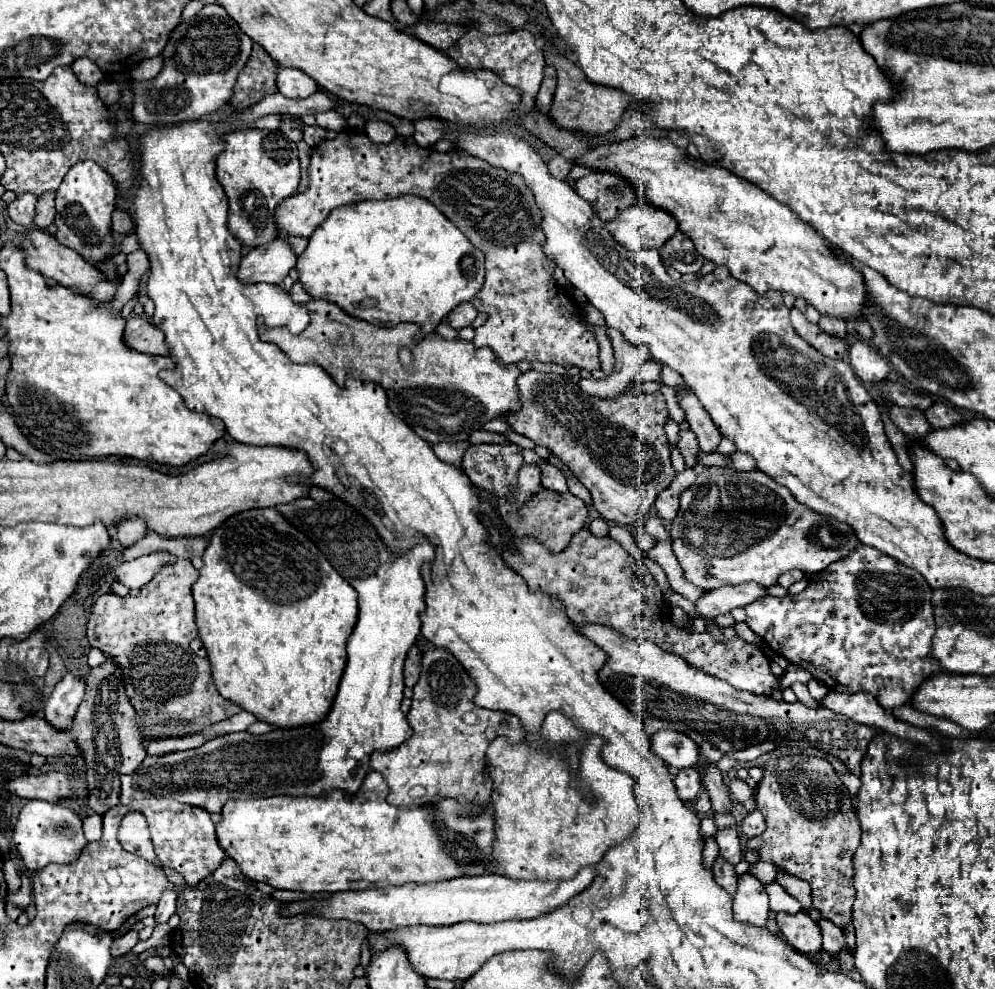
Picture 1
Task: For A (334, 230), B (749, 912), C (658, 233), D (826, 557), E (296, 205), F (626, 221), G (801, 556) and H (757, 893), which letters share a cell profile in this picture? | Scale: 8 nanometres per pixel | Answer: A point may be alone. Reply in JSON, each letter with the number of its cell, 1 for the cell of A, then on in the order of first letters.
{"A":1,"B":2,"C":3,"D":4,"E":5,"F":3,"G":4,"H":2}

